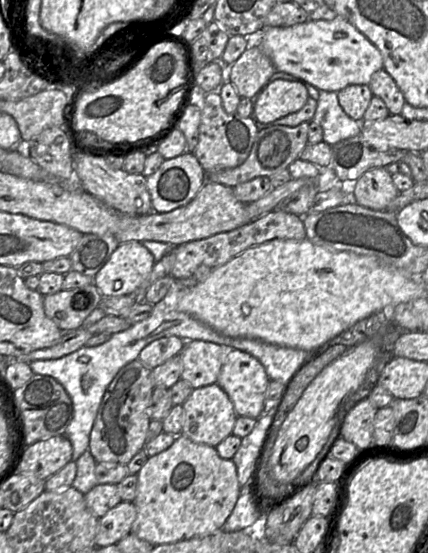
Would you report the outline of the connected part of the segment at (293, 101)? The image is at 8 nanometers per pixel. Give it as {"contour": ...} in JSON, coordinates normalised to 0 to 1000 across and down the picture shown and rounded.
{"contour":[[[645,143],[629,150],[591,179],[593,219],[629,224],[645,215],[699,201],[717,184],[720,163],[701,146]]]}

